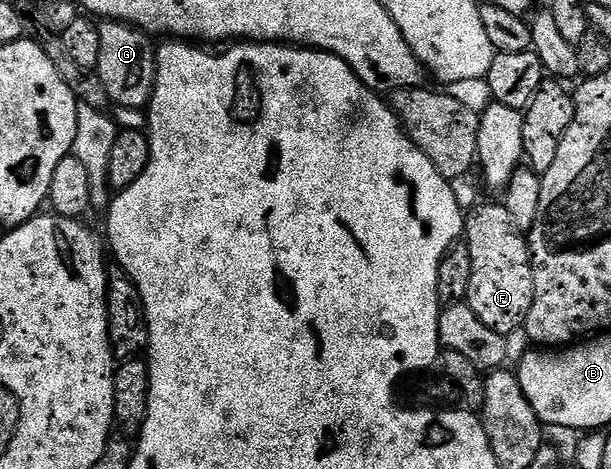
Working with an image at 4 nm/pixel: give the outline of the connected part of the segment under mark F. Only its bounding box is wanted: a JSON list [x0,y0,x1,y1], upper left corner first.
[464,201,534,335]

